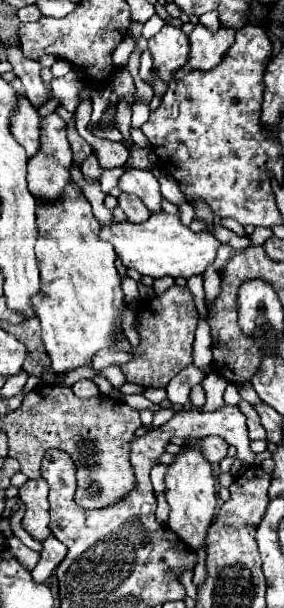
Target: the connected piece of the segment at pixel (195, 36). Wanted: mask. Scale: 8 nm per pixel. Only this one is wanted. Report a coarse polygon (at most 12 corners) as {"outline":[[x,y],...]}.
{"outline":[[204,25],[190,35],[188,63],[174,77],[214,69],[234,33],[212,35]]}

